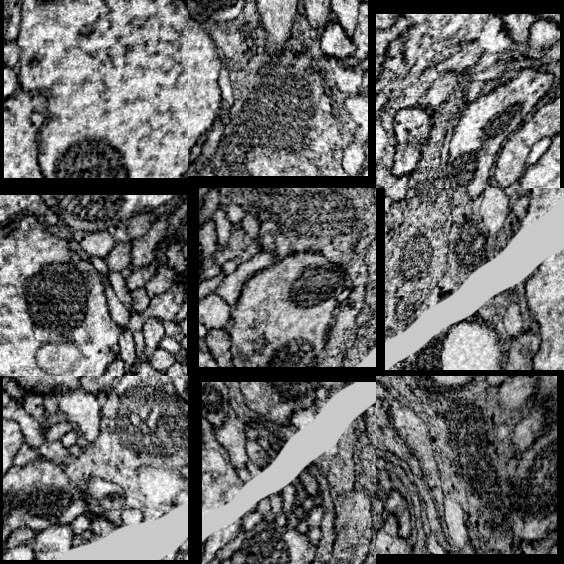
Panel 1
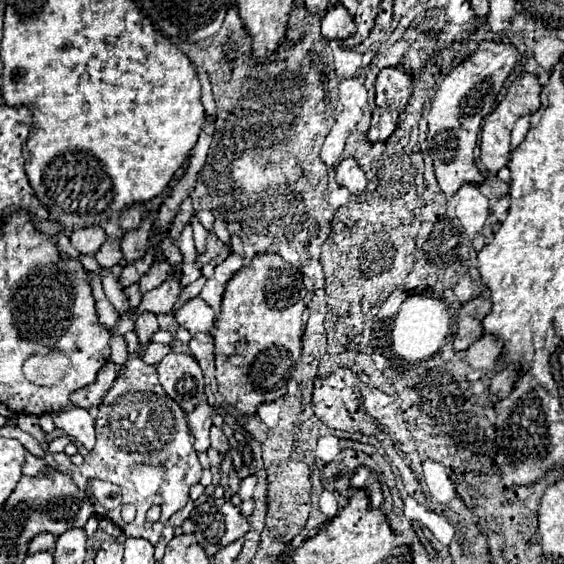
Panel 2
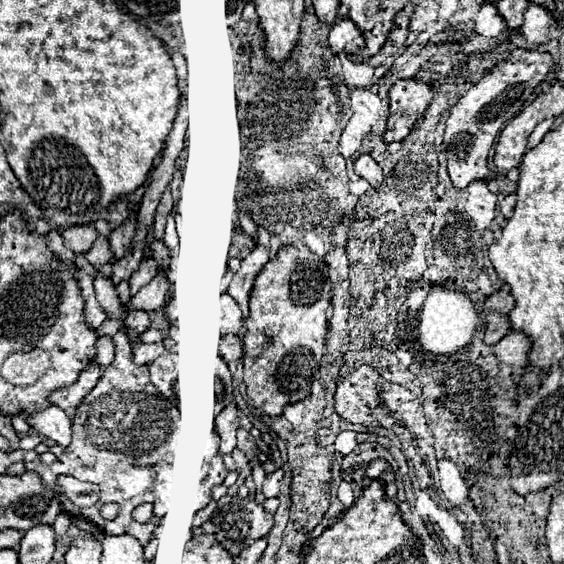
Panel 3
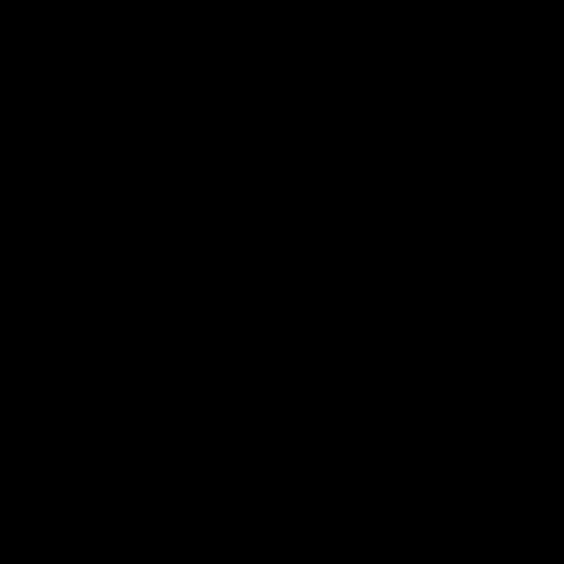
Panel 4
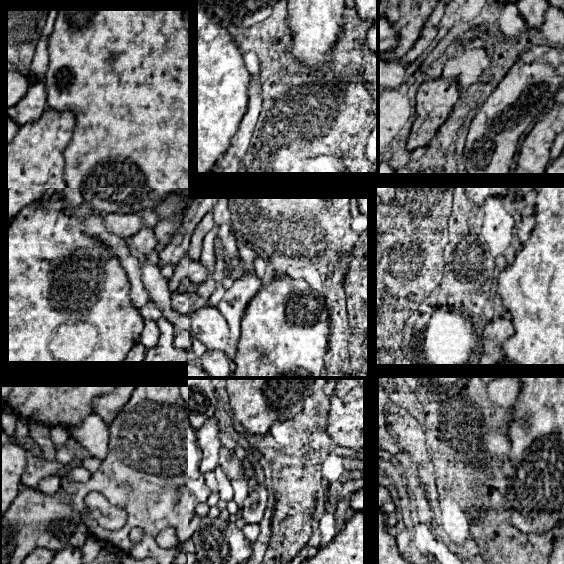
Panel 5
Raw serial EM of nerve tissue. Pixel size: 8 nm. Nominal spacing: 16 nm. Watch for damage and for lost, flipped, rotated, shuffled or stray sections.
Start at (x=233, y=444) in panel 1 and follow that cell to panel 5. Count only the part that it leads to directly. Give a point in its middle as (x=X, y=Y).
(x=208, y=438)

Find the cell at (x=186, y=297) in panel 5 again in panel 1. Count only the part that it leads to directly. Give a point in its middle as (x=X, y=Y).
(x=153, y=330)

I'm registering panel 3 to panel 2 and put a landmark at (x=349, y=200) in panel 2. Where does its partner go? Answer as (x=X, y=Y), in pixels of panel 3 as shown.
(x=368, y=190)

